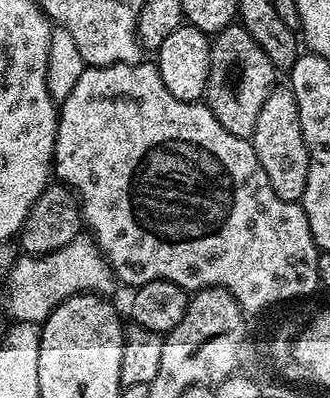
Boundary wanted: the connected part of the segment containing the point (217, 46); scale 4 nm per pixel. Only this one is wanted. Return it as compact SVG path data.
M239 23L227 25L223 31L211 38L210 75L206 104L208 110L230 131L230 135L251 138L254 123L258 123L258 111L266 103L266 95L277 84L278 70L266 59L262 47L250 39L250 35Z

